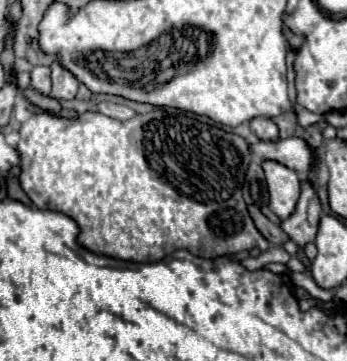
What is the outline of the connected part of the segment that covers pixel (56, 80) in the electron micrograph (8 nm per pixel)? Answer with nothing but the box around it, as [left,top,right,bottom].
[49,61,77,101]

